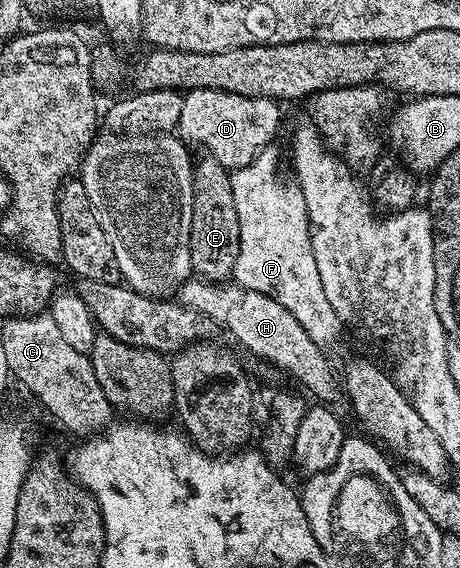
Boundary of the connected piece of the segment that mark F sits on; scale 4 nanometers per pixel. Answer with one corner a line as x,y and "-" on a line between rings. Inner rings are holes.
275,145
267,146
252,161
252,178
256,178
252,190
236,182
234,202
240,202
240,251
232,278
246,289
272,297
298,320
314,344
328,348
336,333
342,330
342,323
334,308
330,308
326,292
322,292
322,276
318,276
318,264
314,264
306,200
299,185
287,186
275,174
276,149
-
280,206
284,206
288,214
276,214

